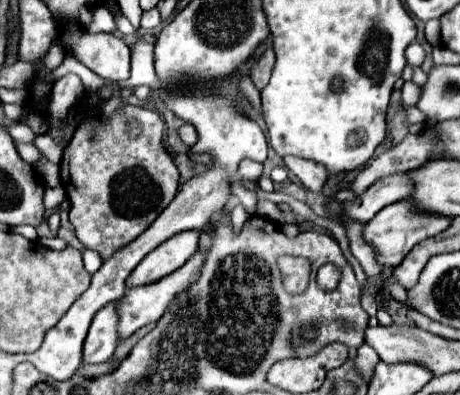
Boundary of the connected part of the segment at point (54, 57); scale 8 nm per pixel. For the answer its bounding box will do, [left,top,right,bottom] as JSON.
[45,42,65,68]

